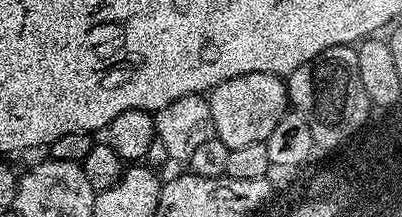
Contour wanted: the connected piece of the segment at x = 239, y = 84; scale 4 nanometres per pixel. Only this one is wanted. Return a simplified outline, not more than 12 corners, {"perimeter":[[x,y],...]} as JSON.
{"perimeter":[[266,72],[208,93],[215,136],[230,150],[265,143],[291,108]]}

